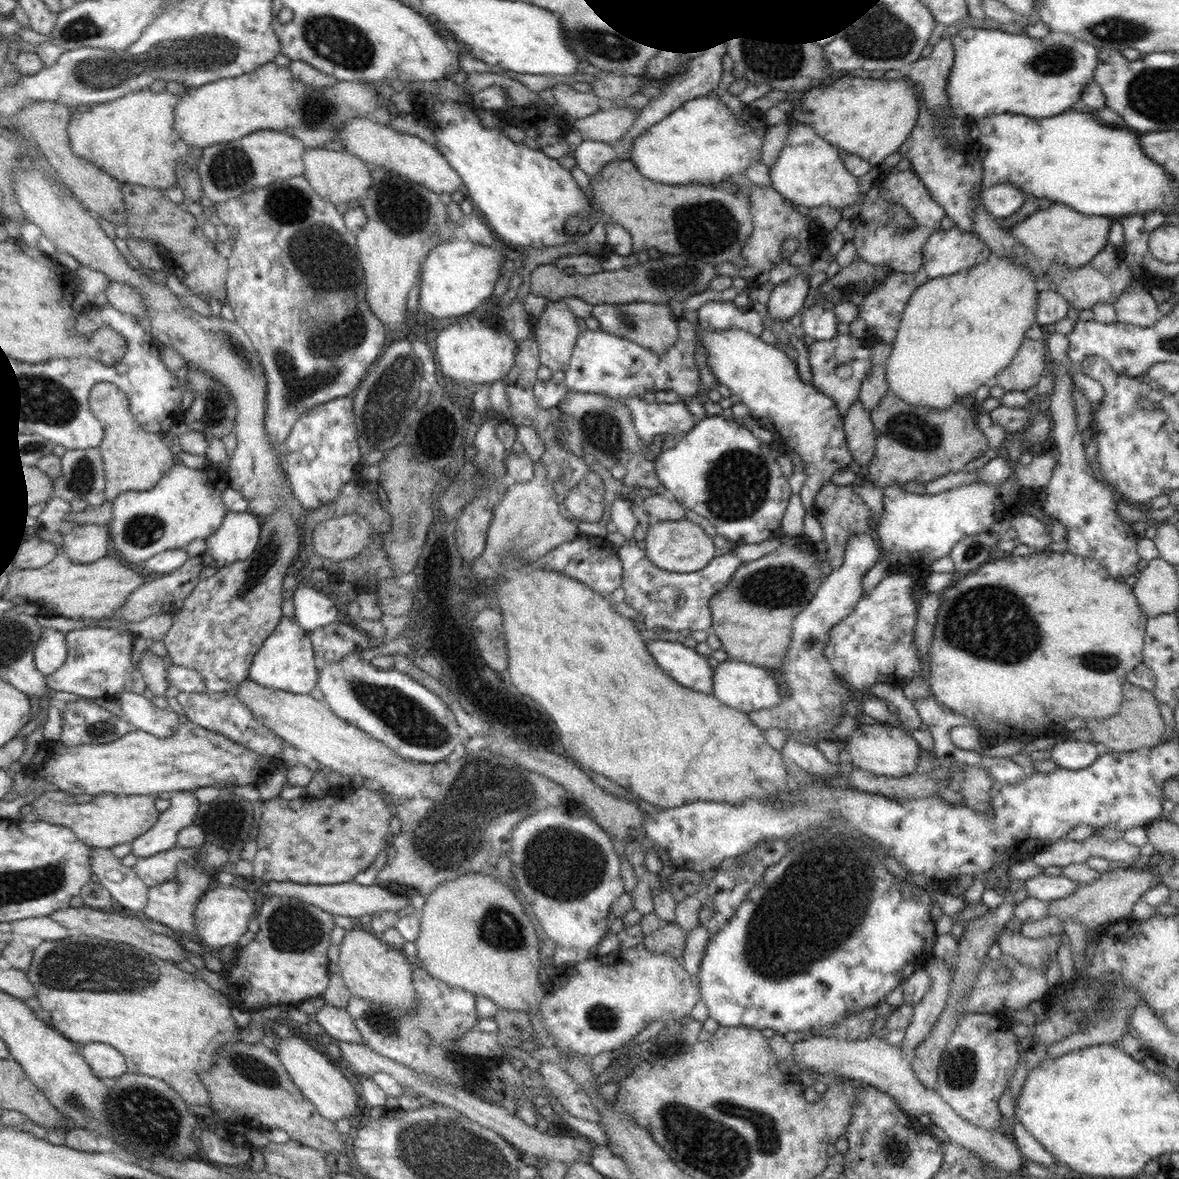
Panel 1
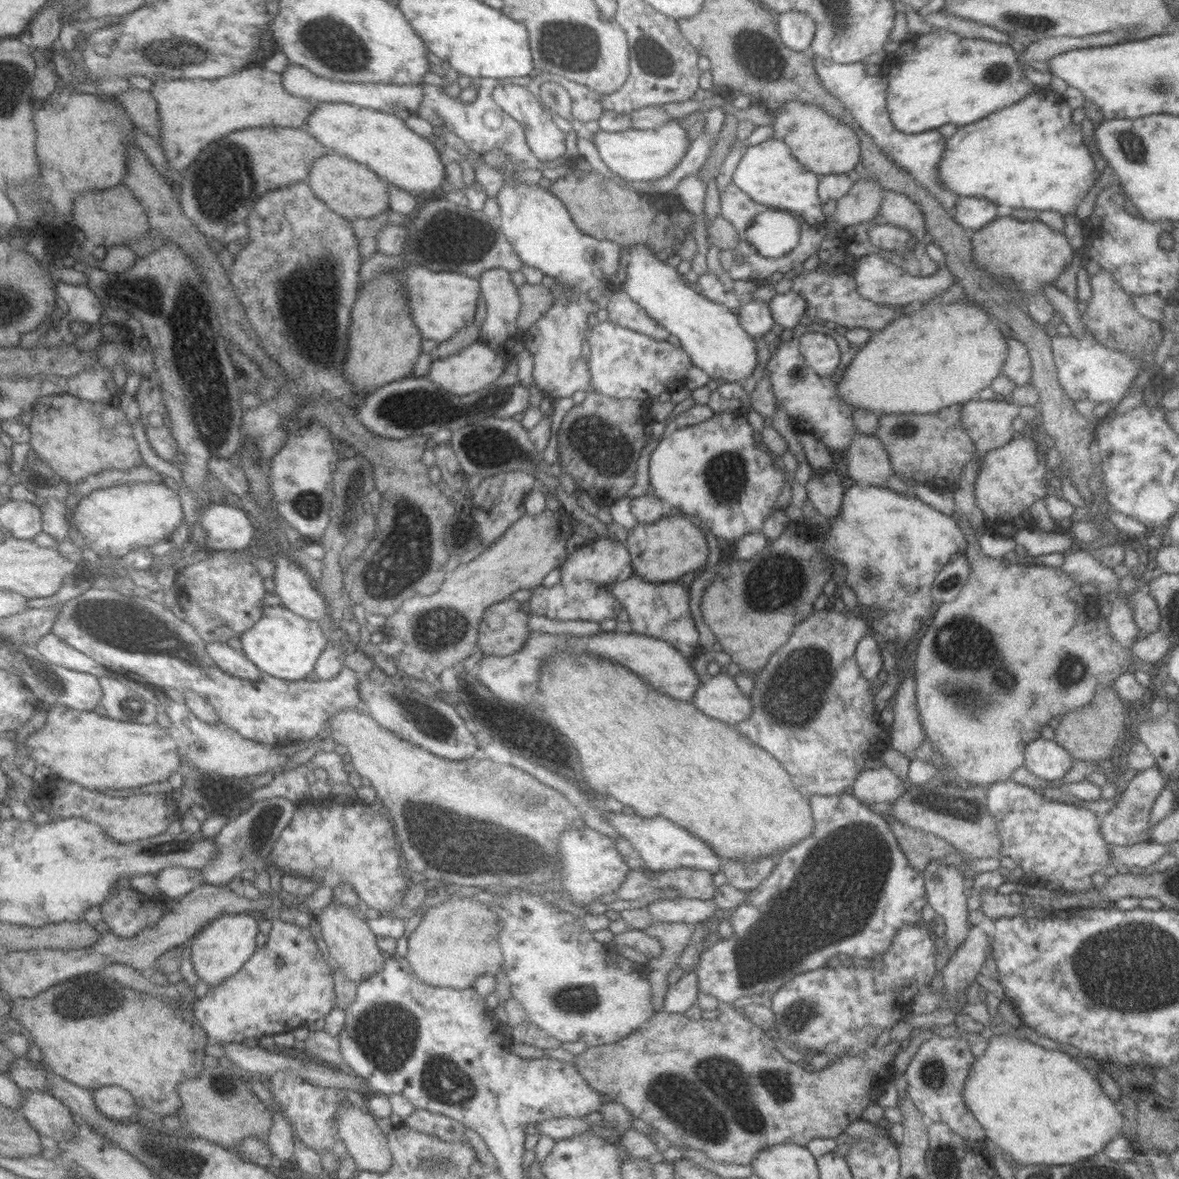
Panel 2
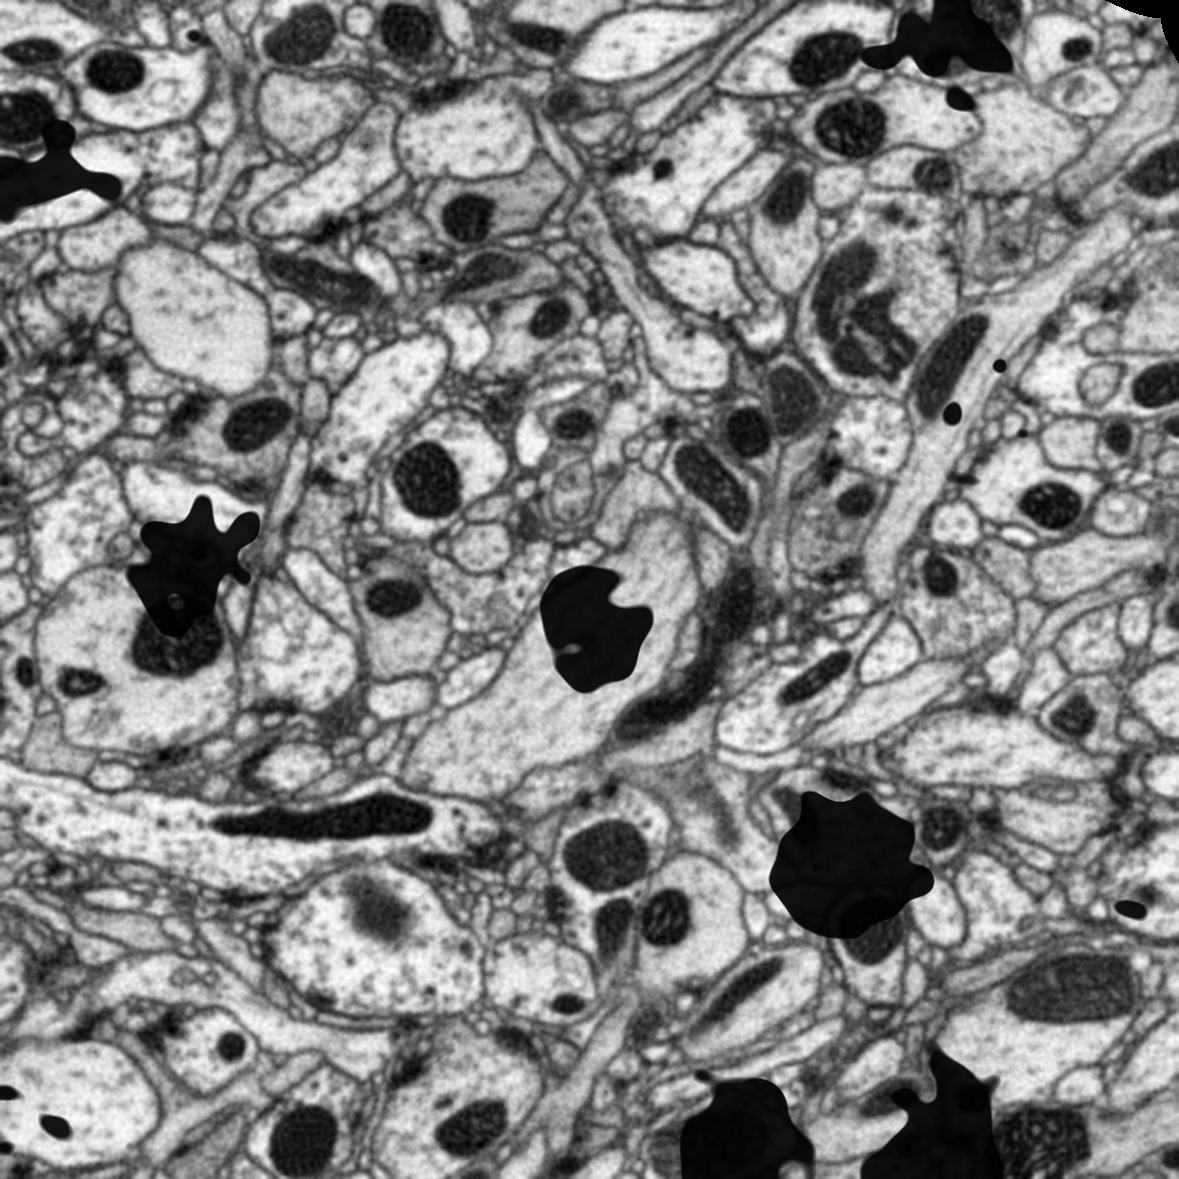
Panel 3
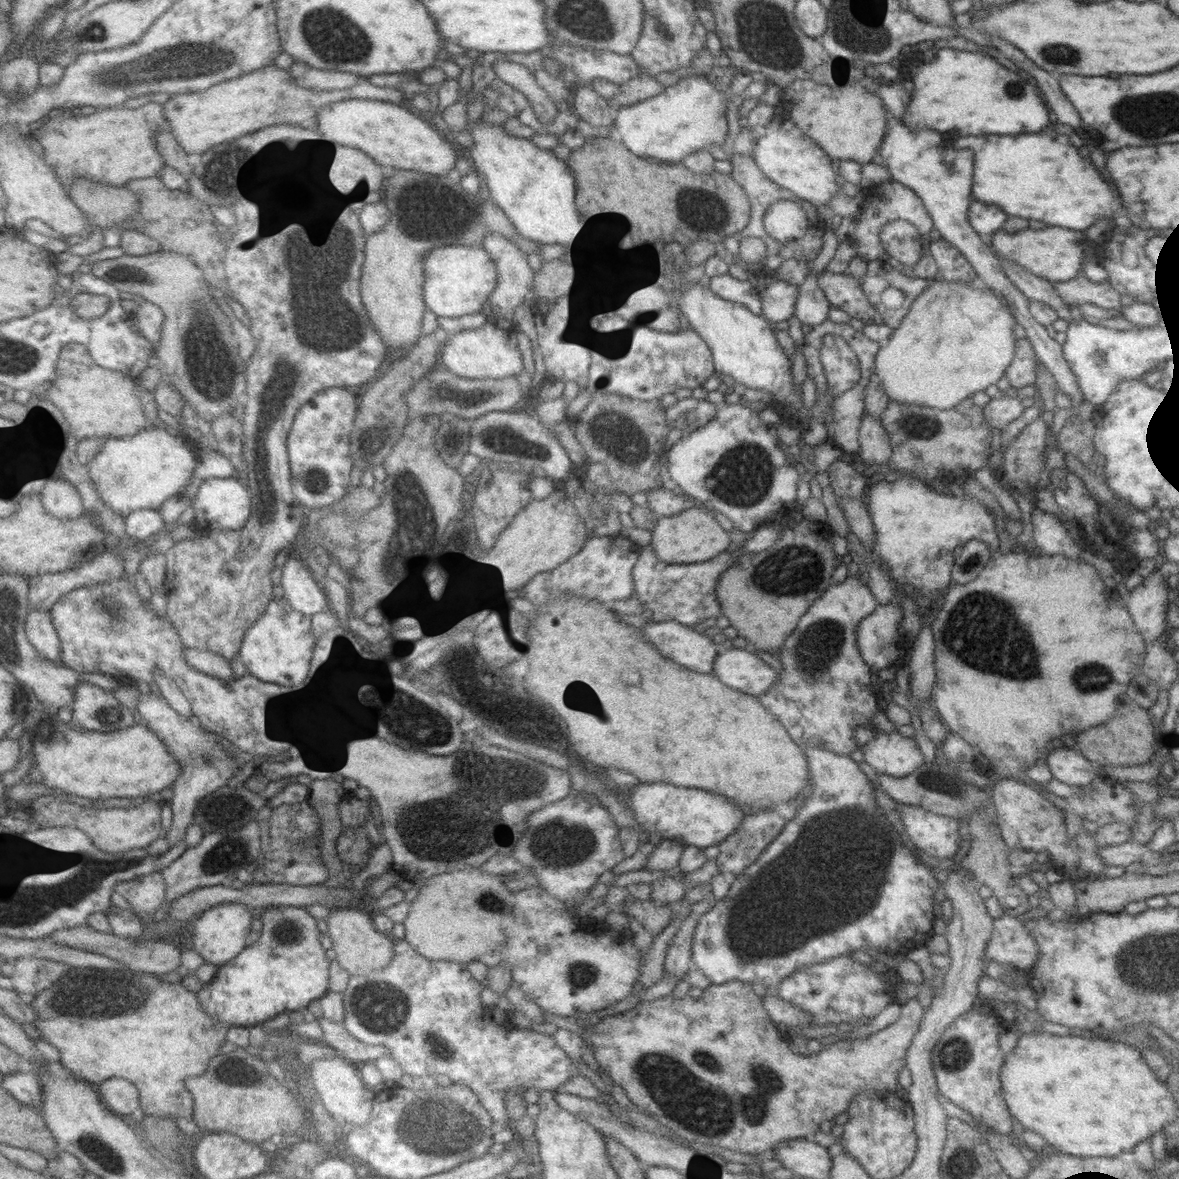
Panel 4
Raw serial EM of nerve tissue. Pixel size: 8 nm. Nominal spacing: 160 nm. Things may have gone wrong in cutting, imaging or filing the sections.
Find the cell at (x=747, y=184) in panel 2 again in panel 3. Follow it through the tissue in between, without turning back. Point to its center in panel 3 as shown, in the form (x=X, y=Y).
(x=367, y=161)

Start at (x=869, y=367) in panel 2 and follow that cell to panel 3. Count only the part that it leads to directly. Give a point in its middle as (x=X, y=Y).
(x=194, y=322)

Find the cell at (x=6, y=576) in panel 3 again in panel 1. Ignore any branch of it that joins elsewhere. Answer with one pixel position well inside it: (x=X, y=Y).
(x=1157, y=591)

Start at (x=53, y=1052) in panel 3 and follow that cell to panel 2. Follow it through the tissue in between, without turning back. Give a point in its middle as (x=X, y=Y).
(x=1041, y=1106)

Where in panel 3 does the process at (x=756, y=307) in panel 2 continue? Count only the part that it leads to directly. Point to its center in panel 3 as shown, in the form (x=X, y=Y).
(x=372, y=262)

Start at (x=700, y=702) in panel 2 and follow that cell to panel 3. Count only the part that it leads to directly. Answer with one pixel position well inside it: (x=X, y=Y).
(x=398, y=700)

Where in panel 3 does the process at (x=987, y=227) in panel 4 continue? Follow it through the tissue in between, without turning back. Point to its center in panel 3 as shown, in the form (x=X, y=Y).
(x=168, y=204)

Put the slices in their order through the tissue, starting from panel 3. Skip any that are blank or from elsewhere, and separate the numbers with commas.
3, 1, 4, 2

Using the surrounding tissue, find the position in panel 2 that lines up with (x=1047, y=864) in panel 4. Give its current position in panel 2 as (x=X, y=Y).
(x=1023, y=867)

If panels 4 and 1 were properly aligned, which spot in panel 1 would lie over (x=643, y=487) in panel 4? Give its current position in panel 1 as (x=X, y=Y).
(x=628, y=489)

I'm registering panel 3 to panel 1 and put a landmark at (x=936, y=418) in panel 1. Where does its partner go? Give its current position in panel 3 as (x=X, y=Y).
(x=234, y=420)

